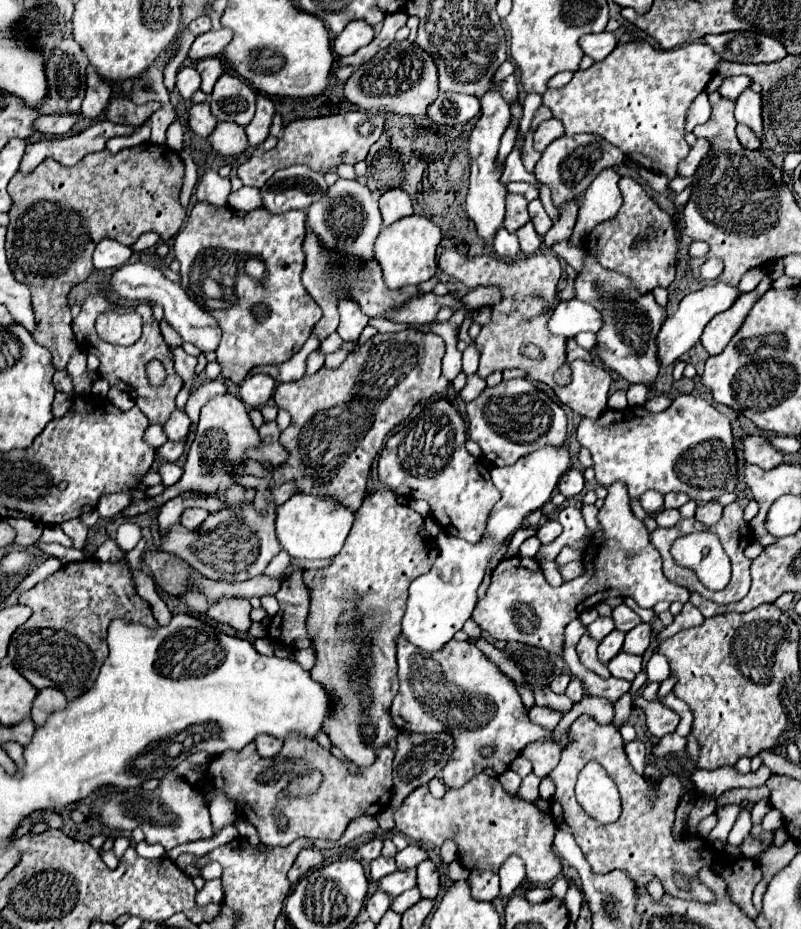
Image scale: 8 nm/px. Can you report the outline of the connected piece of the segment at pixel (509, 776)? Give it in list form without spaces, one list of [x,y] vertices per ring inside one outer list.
[[[508,770],[508,772],[504,772],[504,776],[500,776],[498,780],[500,780],[500,784],[504,786],[504,790],[506,790],[506,792],[510,792],[510,794],[518,794],[518,788],[520,788],[520,778],[516,776],[515,772]]]

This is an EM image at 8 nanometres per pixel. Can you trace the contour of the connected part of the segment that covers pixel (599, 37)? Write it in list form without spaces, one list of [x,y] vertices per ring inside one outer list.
[[[602,32],[602,34],[586,34],[580,38],[580,48],[584,50],[586,56],[590,56],[594,62],[604,60],[614,48],[616,48],[618,40],[614,34],[610,32]]]

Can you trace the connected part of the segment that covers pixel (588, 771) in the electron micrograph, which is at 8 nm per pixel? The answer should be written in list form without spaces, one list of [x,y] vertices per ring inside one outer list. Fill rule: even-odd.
[[[590,760],[578,776],[576,800],[586,814],[603,824],[615,822],[621,815],[618,789],[608,772],[594,760]]]

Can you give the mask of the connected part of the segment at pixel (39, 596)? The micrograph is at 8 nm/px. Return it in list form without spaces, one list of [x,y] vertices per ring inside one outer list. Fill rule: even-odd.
[[[80,560],[80,562],[64,564],[58,572],[50,574],[46,580],[38,582],[34,588],[22,592],[18,596],[18,602],[24,602],[26,606],[30,606],[32,616],[22,626],[18,626],[18,630],[12,634],[12,640],[8,646],[8,660],[34,688],[38,690],[48,688],[48,686],[60,688],[68,700],[80,696],[98,678],[100,666],[104,664],[108,656],[106,628],[112,622],[112,618],[124,618],[128,622],[144,624],[148,628],[158,626],[158,622],[152,616],[150,604],[142,600],[134,588],[132,572],[120,562]]]

